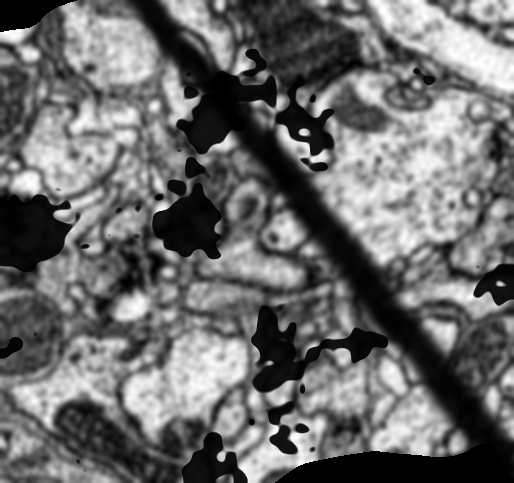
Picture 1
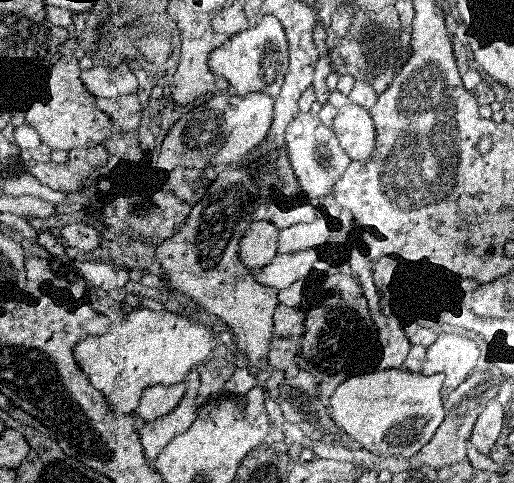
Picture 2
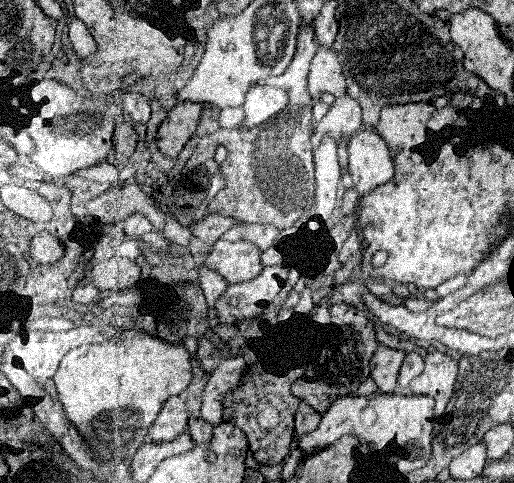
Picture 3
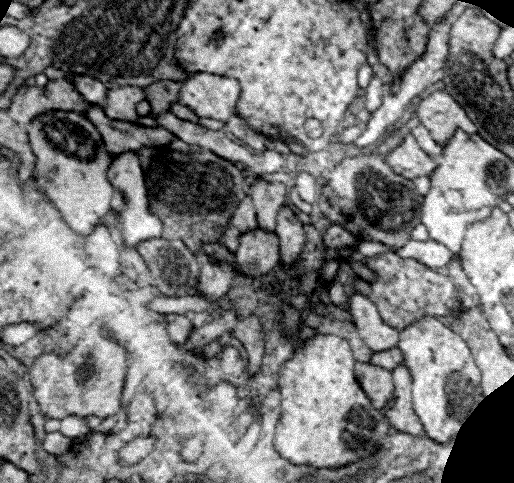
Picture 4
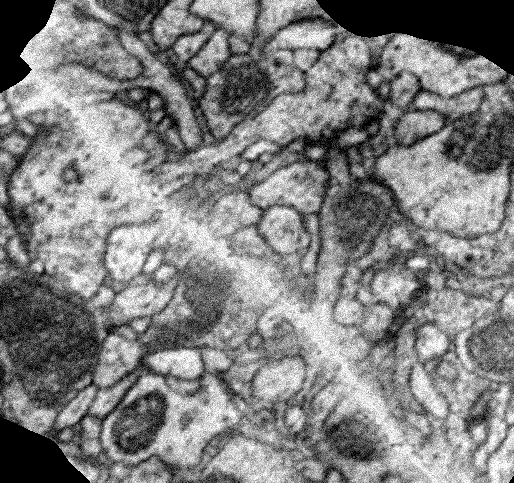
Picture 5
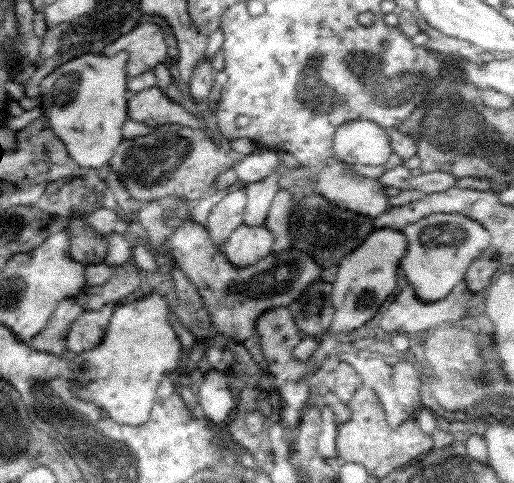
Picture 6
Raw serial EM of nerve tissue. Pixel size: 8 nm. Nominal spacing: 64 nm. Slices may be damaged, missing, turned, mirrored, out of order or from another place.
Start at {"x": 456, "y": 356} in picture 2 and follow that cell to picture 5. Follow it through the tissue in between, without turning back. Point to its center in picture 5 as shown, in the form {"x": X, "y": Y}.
{"x": 172, "y": 20}

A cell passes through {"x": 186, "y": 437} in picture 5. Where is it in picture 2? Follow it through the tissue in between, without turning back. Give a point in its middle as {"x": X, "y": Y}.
{"x": 255, "y": 61}

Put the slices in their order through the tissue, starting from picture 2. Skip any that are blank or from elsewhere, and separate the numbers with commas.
2, 6, 1, 4, 3, 5

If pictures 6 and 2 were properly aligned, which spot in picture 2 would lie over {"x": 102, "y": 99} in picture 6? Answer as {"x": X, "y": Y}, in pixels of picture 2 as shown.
{"x": 394, "y": 400}

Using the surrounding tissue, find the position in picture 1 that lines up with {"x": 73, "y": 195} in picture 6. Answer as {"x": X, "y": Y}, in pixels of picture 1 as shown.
{"x": 374, "y": 386}

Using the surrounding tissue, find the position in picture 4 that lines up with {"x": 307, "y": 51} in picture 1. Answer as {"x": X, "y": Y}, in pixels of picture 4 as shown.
{"x": 132, "y": 34}

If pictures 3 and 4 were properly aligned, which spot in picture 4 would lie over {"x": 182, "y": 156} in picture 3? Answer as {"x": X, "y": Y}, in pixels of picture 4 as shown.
{"x": 141, "y": 266}

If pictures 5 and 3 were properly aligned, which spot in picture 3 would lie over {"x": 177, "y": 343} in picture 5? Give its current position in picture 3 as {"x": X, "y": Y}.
{"x": 280, "y": 115}

